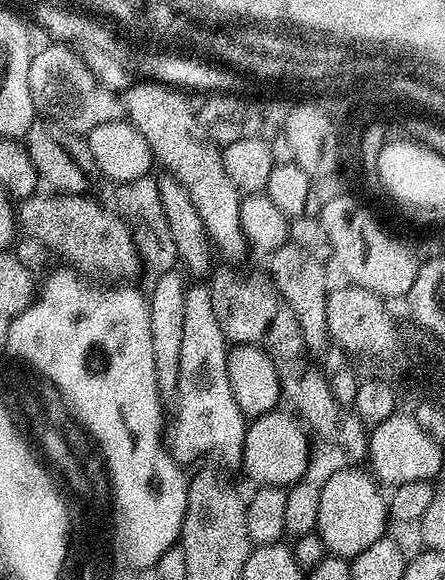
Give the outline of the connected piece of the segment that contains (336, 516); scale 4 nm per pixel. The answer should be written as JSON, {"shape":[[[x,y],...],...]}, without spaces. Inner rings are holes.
{"shape":[[[346,466],[334,472],[320,484],[320,518],[316,529],[331,556],[353,558],[360,550],[368,550],[372,542],[387,535],[388,500],[379,481],[369,471],[361,472],[361,467]]]}

